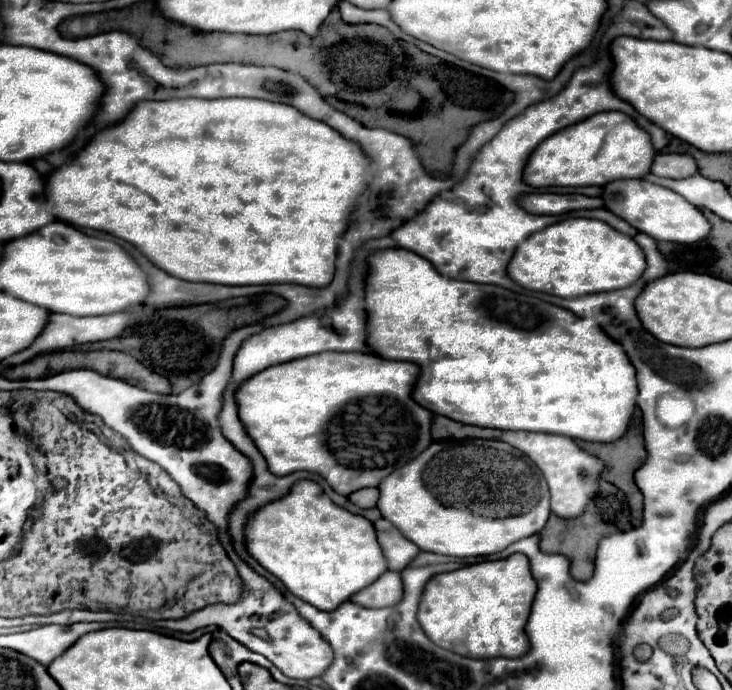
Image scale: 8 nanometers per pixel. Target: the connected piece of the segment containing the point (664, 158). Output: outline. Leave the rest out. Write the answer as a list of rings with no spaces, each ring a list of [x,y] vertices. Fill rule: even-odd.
[[[656,154],[652,164],[652,174],[672,180],[682,180],[698,174],[698,166],[688,154]]]

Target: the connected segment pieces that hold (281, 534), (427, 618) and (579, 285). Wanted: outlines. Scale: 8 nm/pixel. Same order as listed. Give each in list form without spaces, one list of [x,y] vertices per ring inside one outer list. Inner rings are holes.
[[[310,480],[296,482],[288,496],[260,508],[260,512],[252,516],[252,524],[246,526],[246,542],[250,556],[254,556],[268,572],[272,572],[278,580],[282,580],[282,584],[292,594],[328,612],[336,610],[342,602],[350,600],[360,590],[368,588],[368,584],[374,584],[388,570],[382,548],[376,540],[374,524],[364,516],[356,516],[336,506],[326,496],[322,486]]]
[[[524,554],[506,560],[480,562],[434,576],[422,594],[418,622],[426,636],[444,650],[466,658],[520,658],[530,650],[524,632],[538,584]]]
[[[566,218],[532,234],[516,248],[516,256],[508,264],[508,276],[522,288],[560,298],[622,290],[632,286],[644,270],[646,256],[634,238],[614,230],[606,222],[590,218]]]

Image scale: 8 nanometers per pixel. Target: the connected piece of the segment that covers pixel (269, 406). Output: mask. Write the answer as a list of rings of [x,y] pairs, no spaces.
[[[322,352],[322,354],[316,354],[316,356],[306,356],[304,360],[292,360],[292,364],[278,364],[276,368],[268,368],[264,372],[258,372],[256,376],[252,376],[252,380],[248,380],[248,384],[244,384],[244,388],[240,392],[236,392],[236,396],[240,400],[240,420],[244,420],[244,426],[248,428],[248,434],[252,436],[252,440],[256,440],[256,446],[260,448],[262,456],[268,460],[268,466],[270,466],[272,474],[288,476],[288,474],[298,472],[298,470],[314,472],[314,474],[320,474],[322,478],[326,478],[328,484],[338,494],[350,496],[352,492],[356,492],[360,488],[378,486],[392,470],[406,464],[406,460],[410,462],[414,456],[418,456],[420,452],[424,452],[432,444],[432,414],[426,408],[422,408],[420,404],[416,404],[414,398],[412,398],[418,376],[420,376],[420,368],[414,362],[386,360],[382,356],[360,354],[360,352],[358,354],[352,354],[352,352],[342,352],[342,354]]]

